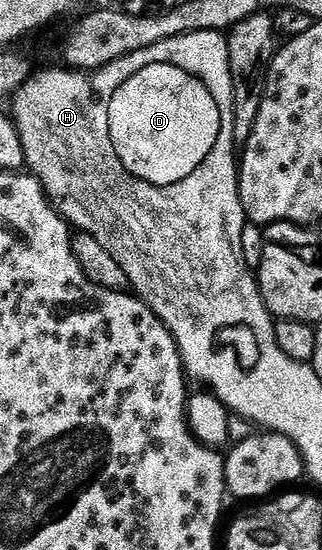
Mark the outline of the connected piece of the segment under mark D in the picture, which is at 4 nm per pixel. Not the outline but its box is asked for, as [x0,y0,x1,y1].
[111,63,219,184]

